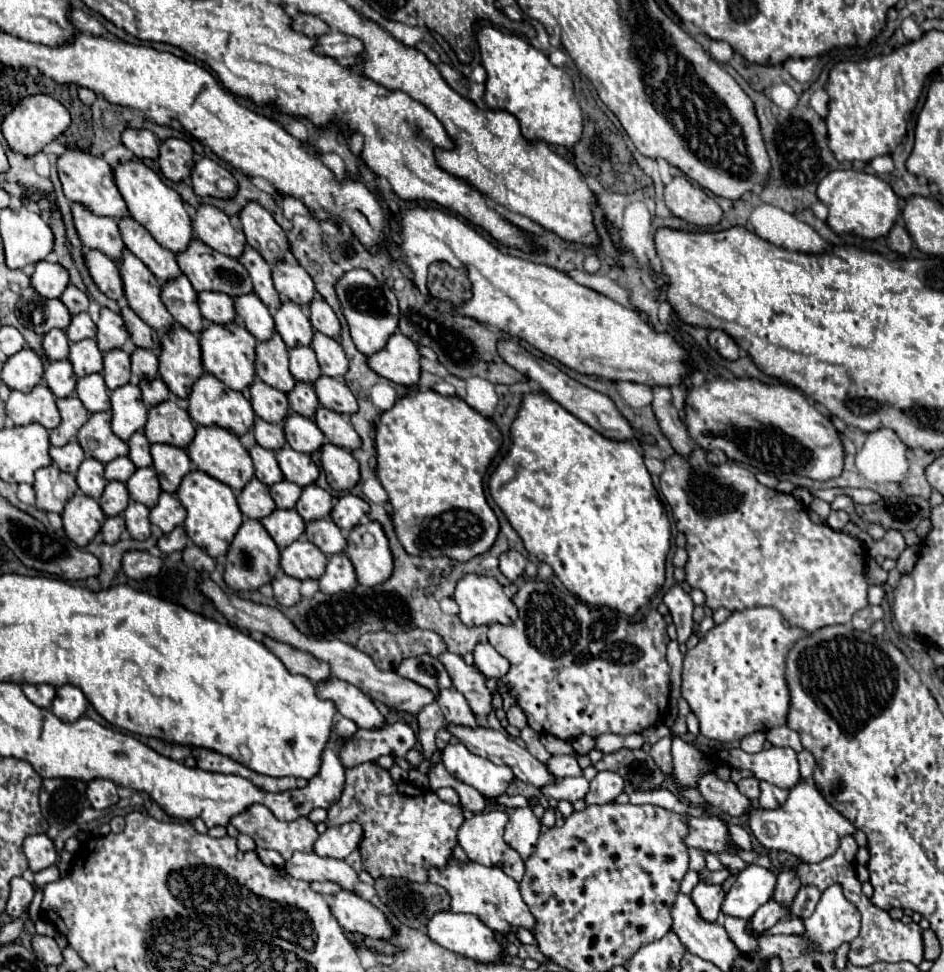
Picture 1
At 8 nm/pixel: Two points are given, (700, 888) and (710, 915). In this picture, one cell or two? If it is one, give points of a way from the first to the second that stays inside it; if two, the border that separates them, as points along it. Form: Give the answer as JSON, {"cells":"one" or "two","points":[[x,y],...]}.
{"cells":"one","points":[[707,902]]}

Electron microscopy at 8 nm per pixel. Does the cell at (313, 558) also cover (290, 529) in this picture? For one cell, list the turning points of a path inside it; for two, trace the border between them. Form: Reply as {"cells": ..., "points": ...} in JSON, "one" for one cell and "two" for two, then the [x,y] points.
{"cells":"two","points":[[280,550],[283,550],[285,547],[288,547],[291,543],[293,543],[293,541],[298,541],[303,537]]}

